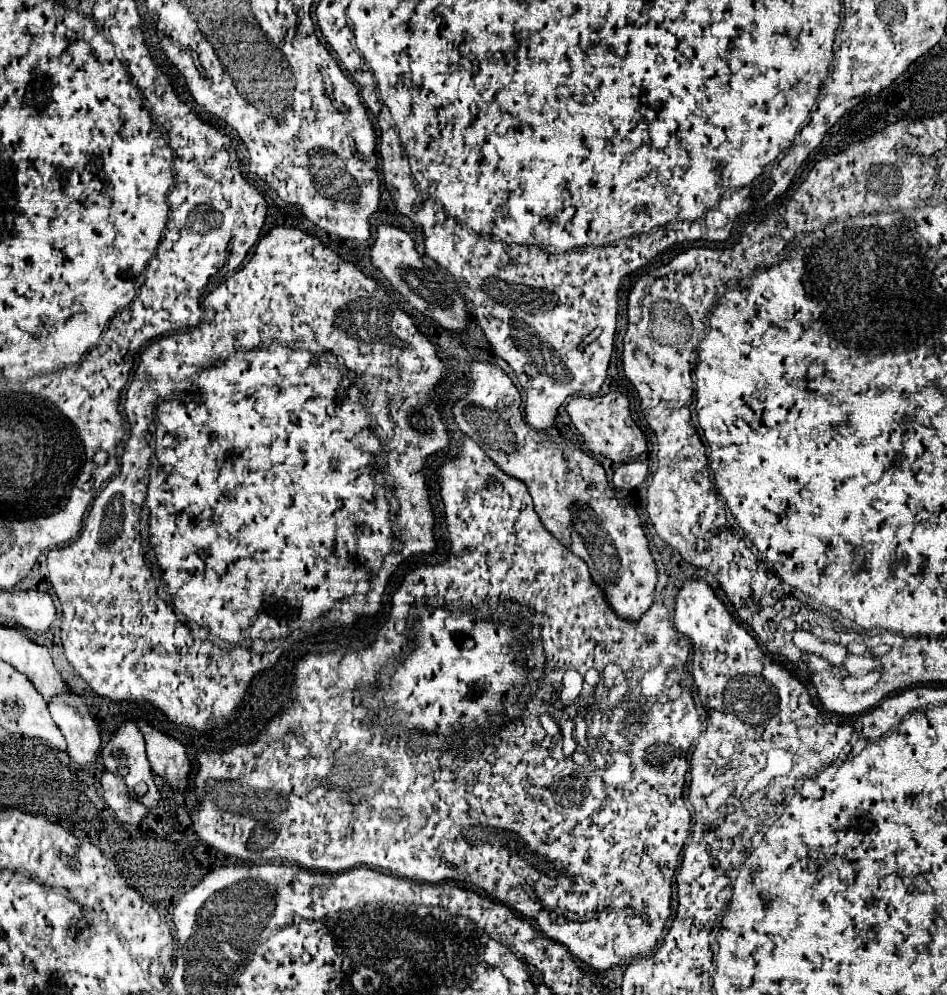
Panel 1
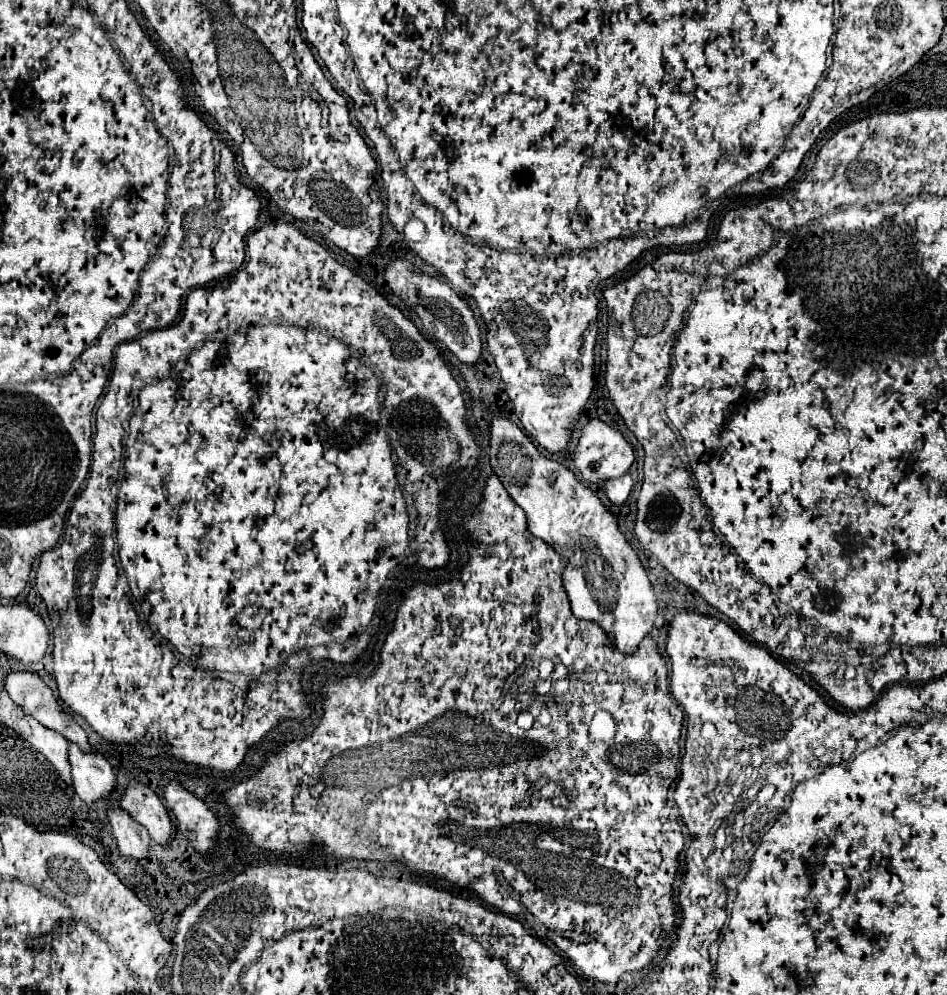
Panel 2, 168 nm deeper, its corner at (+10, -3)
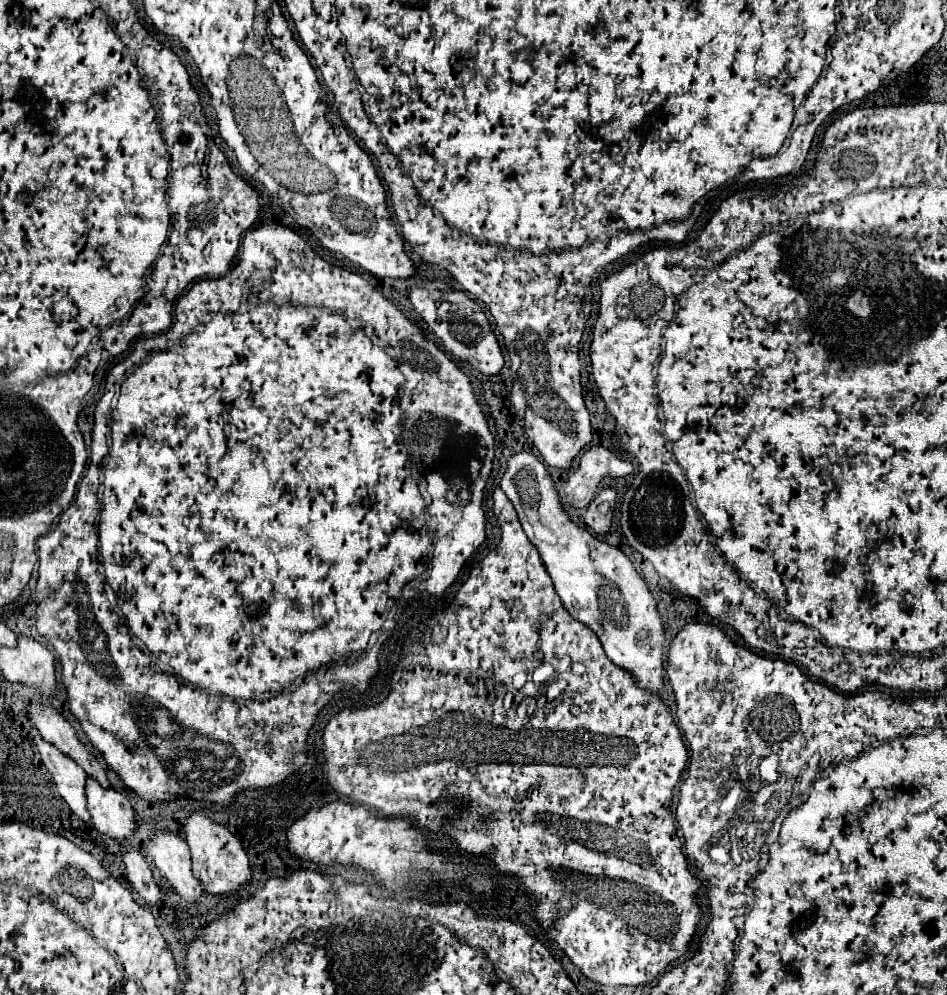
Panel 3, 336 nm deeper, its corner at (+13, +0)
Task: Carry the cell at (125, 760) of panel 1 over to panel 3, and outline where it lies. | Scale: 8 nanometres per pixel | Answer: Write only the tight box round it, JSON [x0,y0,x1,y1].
[144,831,204,903]

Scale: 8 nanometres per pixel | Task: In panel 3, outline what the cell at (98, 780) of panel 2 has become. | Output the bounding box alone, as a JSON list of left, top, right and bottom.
[86,777,136,841]

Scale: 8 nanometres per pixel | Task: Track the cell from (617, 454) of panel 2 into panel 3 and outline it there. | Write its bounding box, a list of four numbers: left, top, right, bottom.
[562,445,632,509]

